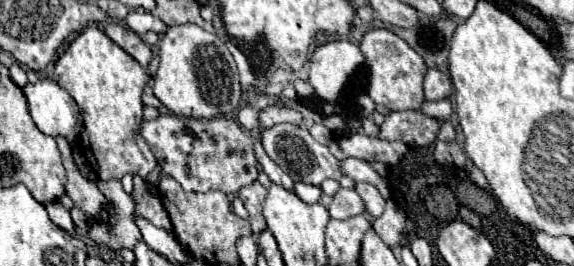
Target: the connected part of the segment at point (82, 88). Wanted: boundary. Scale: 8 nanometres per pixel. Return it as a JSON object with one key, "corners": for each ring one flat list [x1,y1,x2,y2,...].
{"corners":[[87,26,55,62,53,76,55,82,67,90,81,108,85,124,81,146,93,172,101,180,121,180,123,174,147,178,157,164,139,132,143,120,141,94,149,80,149,72,133,56,119,48,101,28]]}

